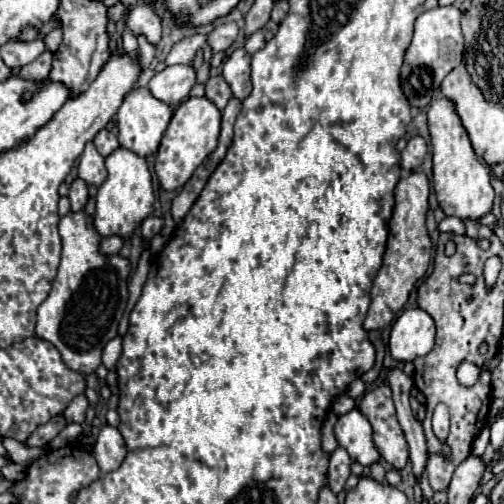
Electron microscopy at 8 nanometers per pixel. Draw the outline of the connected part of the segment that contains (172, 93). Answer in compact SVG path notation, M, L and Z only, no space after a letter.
M172 65L156 73L150 79L148 89L156 99L168 103L170 107L176 107L188 97L194 83L196 83L196 69L192 65Z

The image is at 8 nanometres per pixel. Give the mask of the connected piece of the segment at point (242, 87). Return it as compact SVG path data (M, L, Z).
M234 49L234 53L224 61L222 77L232 89L232 95L244 99L250 95L250 55L246 49Z

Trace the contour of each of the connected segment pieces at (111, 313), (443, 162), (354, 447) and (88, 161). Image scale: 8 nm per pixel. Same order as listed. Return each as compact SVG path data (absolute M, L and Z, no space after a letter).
M70 211L66 217L60 219L58 223L58 233L62 239L62 257L60 257L60 267L58 275L52 281L52 289L46 297L46 301L40 303L38 307L38 321L36 321L36 335L40 339L46 339L58 347L62 359L66 365L82 375L94 373L96 367L100 365L100 357L104 351L104 345L118 335L118 321L122 319L126 301L128 301L128 275L130 275L130 261L124 259L122 255L100 255L98 245L100 245L100 235L94 229L92 217L86 215L86 211Z
M446 97L436 99L428 109L428 127L432 141L432 183L438 203L446 215L464 219L478 219L492 211L494 189L490 185L488 167L476 157L468 133L454 109L454 103Z
M352 409L350 413L338 417L334 425L334 437L338 445L348 451L352 461L360 465L372 465L380 459L372 443L372 427L358 409Z
M86 143L84 151L80 155L78 177L84 179L88 185L96 185L96 187L98 187L98 183L102 183L102 179L106 179L104 157L96 151L94 143Z

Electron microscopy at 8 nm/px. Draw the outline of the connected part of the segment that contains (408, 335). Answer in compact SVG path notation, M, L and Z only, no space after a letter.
M418 307L406 309L392 325L388 341L390 355L400 363L428 355L434 347L434 335L436 327L426 311Z

